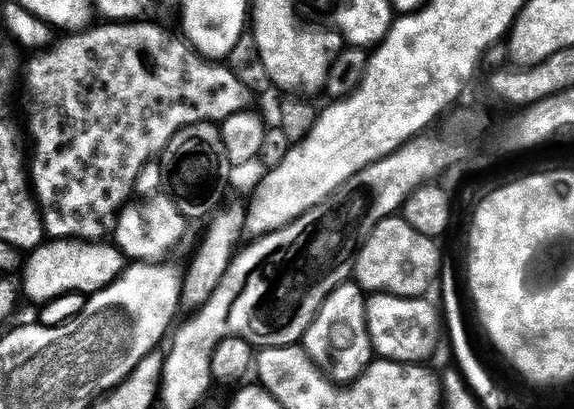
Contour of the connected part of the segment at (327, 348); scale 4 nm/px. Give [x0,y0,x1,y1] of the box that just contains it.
[303,283,374,383]

